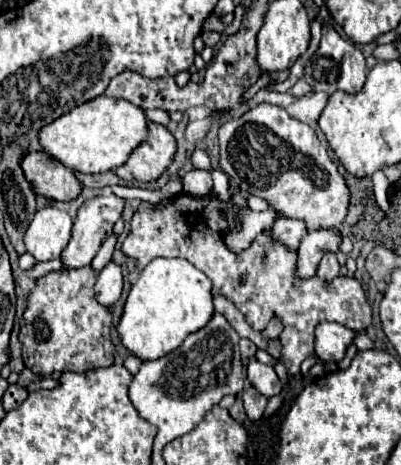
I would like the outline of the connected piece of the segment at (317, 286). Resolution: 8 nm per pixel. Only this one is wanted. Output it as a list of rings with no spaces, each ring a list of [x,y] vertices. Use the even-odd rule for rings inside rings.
[[[215,192],[207,194],[207,196],[189,196],[189,194],[179,194],[177,198],[169,200],[163,208],[157,208],[155,204],[149,202],[141,202],[137,206],[137,210],[133,212],[131,218],[131,230],[127,234],[127,238],[121,244],[121,250],[125,256],[133,258],[137,264],[137,270],[143,270],[153,258],[157,256],[165,256],[165,258],[187,258],[193,266],[201,268],[213,282],[213,296],[225,296],[227,300],[231,300],[245,316],[245,320],[255,328],[255,330],[263,330],[271,318],[279,318],[283,322],[283,332],[281,332],[281,356],[285,356],[285,368],[289,376],[299,374],[299,366],[305,358],[315,356],[315,326],[317,322],[325,322],[325,320],[333,320],[339,322],[347,328],[353,328],[355,332],[363,332],[369,324],[371,324],[371,306],[365,300],[365,292],[361,288],[361,282],[349,276],[337,276],[331,282],[323,282],[319,276],[313,278],[299,278],[295,274],[297,270],[297,252],[289,250],[283,242],[273,240],[269,230],[263,230],[255,236],[255,240],[249,244],[249,248],[241,250],[239,254],[231,252],[225,244],[225,236],[231,232],[239,232],[241,230],[241,218],[237,214],[237,218],[227,218],[225,212],[233,208],[235,204],[223,202]]]

